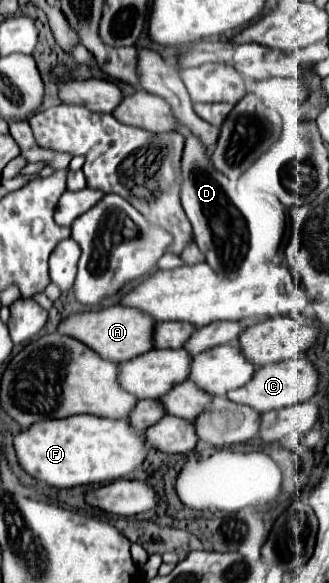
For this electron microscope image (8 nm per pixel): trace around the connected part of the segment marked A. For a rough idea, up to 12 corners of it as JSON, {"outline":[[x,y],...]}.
{"outline":[[127,306],[77,312],[57,334],[109,362],[153,348],[153,318]]}

